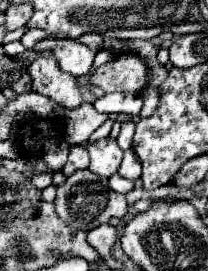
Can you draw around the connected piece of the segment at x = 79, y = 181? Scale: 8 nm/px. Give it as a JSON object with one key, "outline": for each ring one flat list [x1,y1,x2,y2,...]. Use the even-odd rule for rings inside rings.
{"outline":[[89,169,75,171,65,179,63,185,57,187,57,197,53,201,57,209,57,217,63,219,65,223,71,223,77,229,91,231,103,223,107,223,111,217,123,217,127,213,127,201,125,195,119,195,111,191,109,183,105,177,97,177]]}

